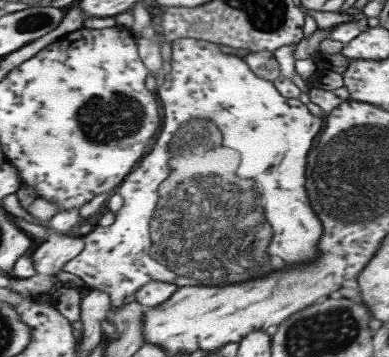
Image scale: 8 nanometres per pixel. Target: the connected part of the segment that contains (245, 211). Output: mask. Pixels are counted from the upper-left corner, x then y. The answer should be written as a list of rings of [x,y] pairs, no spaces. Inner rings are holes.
[[[183,37],[173,39],[170,50],[170,72],[154,91],[164,113],[162,131],[158,131],[154,141],[156,147],[152,147],[142,157],[142,163],[136,163],[136,167],[114,189],[123,203],[113,213],[112,224],[93,227],[82,237],[84,242],[80,253],[61,265],[62,271],[79,277],[85,287],[106,293],[115,309],[124,305],[124,297],[132,295],[149,281],[173,283],[177,288],[222,287],[222,283],[244,282],[274,269],[284,269],[284,265],[309,262],[317,256],[322,226],[308,205],[309,199],[302,185],[306,181],[304,165],[308,149],[312,145],[312,137],[316,137],[323,127],[324,116],[310,114],[299,98],[284,98],[271,81],[256,77],[241,57],[222,53],[214,43]],[[226,147],[236,149],[242,157],[242,171],[236,171],[238,179],[234,179],[238,155],[234,155],[234,151],[226,151]],[[236,253],[250,265],[236,265],[236,261],[240,261],[236,259]]]

